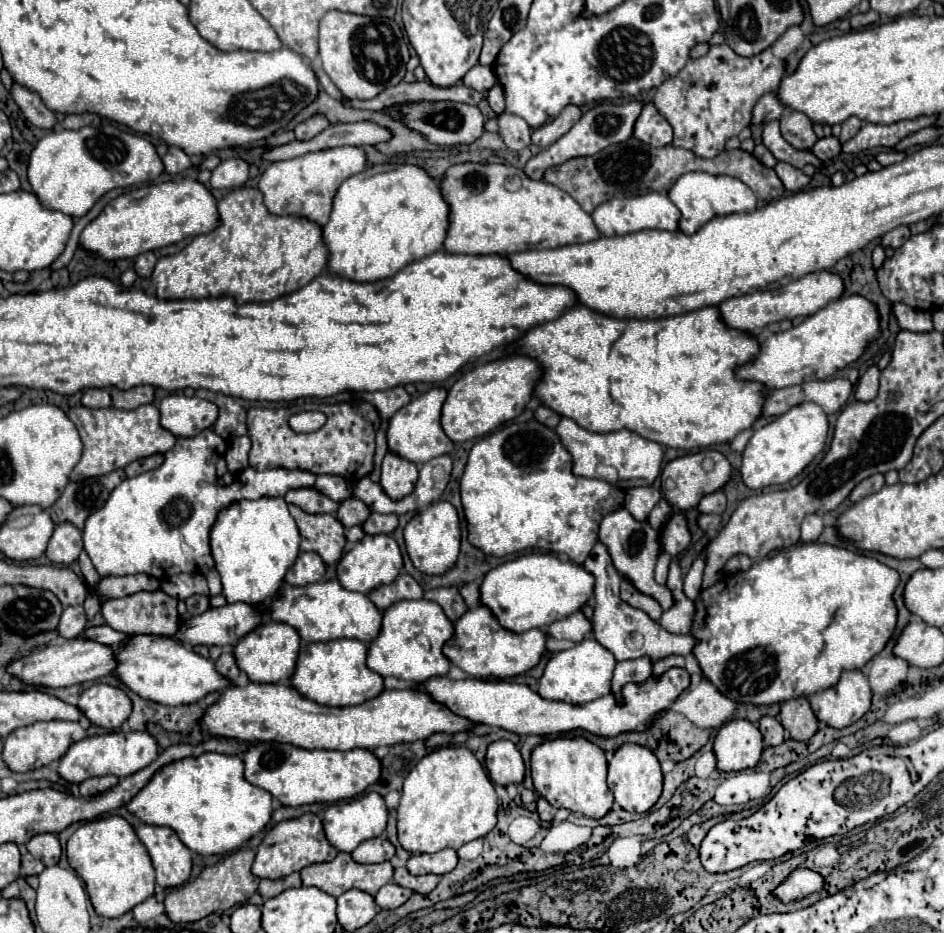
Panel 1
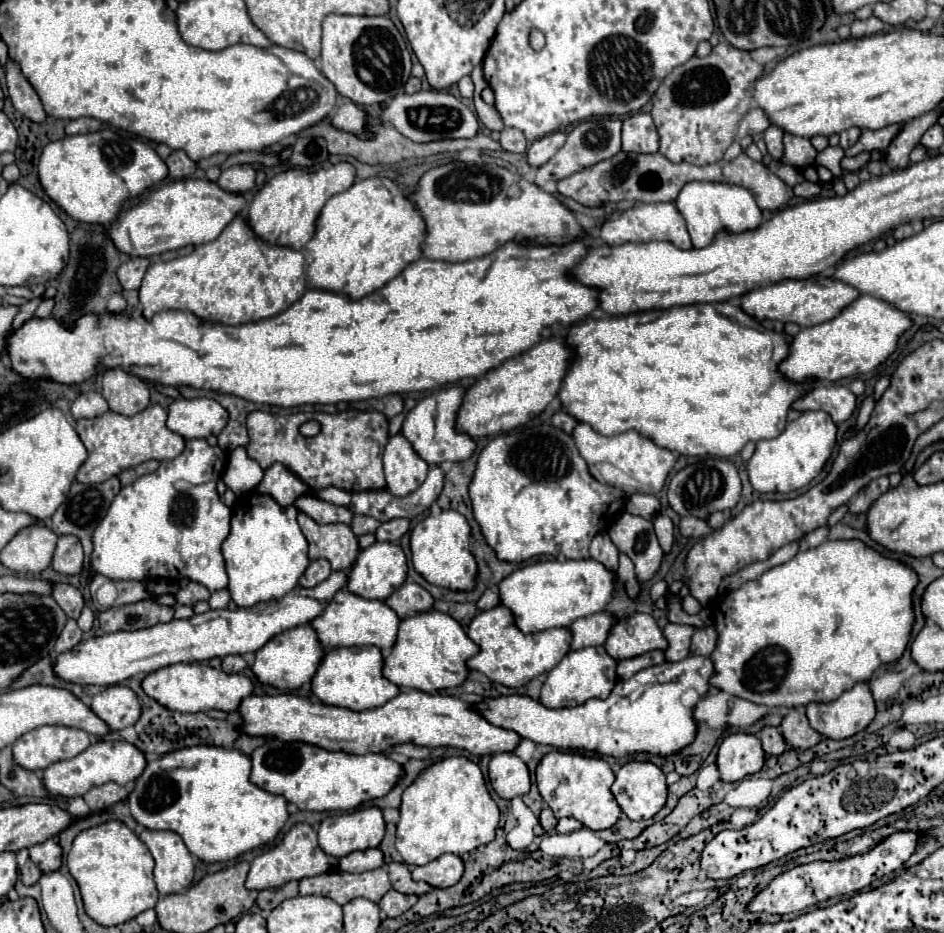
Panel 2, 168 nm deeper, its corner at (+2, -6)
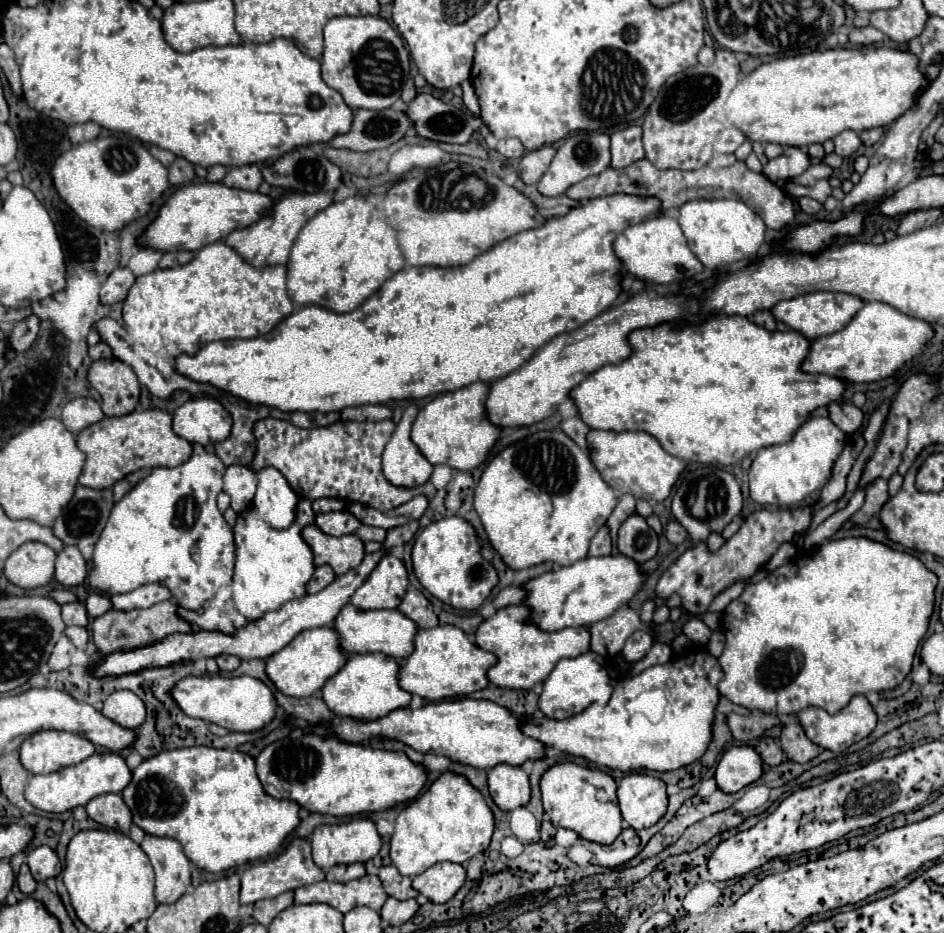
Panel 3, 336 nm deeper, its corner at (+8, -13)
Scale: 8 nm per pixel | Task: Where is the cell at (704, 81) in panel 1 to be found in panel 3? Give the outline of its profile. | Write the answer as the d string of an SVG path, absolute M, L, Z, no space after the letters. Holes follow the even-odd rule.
M724 48L716 50L716 60L710 66L696 64L666 80L658 96L648 108L648 116L642 122L646 158L660 170L696 170L710 162L714 142L720 130L726 126L722 114L724 100L736 88L740 80L740 62L736 54Z

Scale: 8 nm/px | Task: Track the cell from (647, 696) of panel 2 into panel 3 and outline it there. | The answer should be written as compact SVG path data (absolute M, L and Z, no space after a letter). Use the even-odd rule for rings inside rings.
M706 650L696 652L696 656L690 654L690 658L670 660L668 664L646 668L644 672L620 681L606 708L600 708L600 704L590 704L584 712L566 720L528 716L522 720L520 730L548 748L558 748L566 754L584 758L588 762L612 770L622 770L622 772L640 770L640 768L658 770L658 772L678 770L682 766L688 766L692 760L698 760L704 754L704 748L708 748L708 740L712 738L714 708L720 698L716 686L722 680L722 676L724 676L722 668L718 666L718 660L712 654L708 654Z

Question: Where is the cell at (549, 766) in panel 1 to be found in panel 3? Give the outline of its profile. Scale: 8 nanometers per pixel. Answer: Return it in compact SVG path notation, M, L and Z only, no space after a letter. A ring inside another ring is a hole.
M560 762L550 766L540 778L540 792L544 812L550 816L554 826L570 828L580 834L580 838L612 844L622 832L622 816L616 800L616 782L604 770L586 768L572 762Z

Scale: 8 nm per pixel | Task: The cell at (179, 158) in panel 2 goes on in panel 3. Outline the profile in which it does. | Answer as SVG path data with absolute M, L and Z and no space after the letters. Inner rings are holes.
M176 158L168 168L168 178L170 178L170 184L174 186L188 184L194 180L194 166L184 158Z

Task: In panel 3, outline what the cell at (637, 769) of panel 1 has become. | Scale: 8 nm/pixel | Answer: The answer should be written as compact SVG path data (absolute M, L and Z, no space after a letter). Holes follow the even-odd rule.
M628 774L618 784L622 818L634 828L650 828L666 814L666 784L648 774Z

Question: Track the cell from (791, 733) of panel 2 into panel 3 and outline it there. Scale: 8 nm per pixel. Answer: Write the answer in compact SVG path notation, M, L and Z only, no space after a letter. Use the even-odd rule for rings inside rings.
M786 724L782 726L782 734L780 734L780 746L784 750L784 754L794 760L794 762L808 762L814 756L820 754L820 746L812 744L802 726L800 724Z

